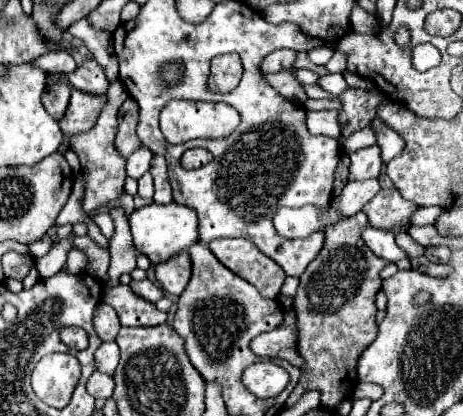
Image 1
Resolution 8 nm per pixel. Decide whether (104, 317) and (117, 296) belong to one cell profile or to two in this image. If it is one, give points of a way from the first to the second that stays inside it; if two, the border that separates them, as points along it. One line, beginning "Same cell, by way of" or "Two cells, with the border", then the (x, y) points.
Two cells, with the border (102, 300), (103, 302), (105, 302), (105, 304), (109, 304), (115, 309), (115, 312), (117, 312), (117, 316), (119, 317), (122, 327)

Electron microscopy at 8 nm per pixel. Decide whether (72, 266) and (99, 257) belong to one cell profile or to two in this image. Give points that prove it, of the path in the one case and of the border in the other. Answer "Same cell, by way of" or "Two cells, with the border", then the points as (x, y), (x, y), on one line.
Two cells, with the border (73, 248), (79, 248), (80, 250), (83, 250), (85, 252), (88, 259), (85, 271)

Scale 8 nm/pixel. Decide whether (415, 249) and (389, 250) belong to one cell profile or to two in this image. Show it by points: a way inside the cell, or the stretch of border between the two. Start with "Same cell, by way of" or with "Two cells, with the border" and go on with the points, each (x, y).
Two cells, with the border (396, 235), (396, 243), (408, 254), (408, 259)

